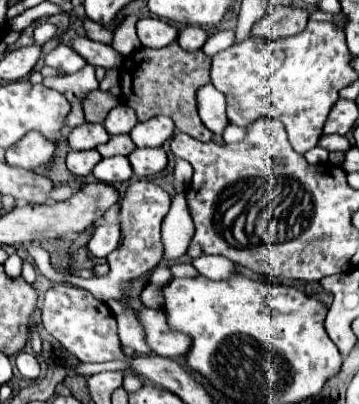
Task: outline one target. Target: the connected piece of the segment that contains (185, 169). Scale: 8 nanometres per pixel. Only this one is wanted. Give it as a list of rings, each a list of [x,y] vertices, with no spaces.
[[[178,159],[176,161],[176,169],[174,169],[174,187],[176,187],[176,193],[178,191],[186,191],[188,183],[192,181],[192,165],[184,159]]]

